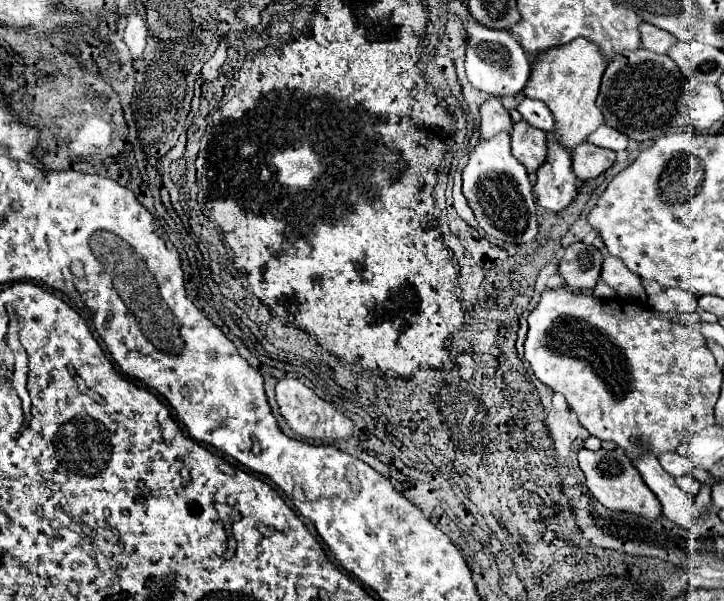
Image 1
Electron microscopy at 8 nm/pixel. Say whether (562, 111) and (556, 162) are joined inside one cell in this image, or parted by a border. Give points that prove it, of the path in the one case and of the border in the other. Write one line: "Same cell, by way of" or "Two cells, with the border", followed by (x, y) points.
Two cells, with the border (552, 131), (553, 135), (555, 136), (556, 142), (560, 146), (562, 146), (562, 148), (564, 148), (566, 152), (569, 152), (572, 155)

